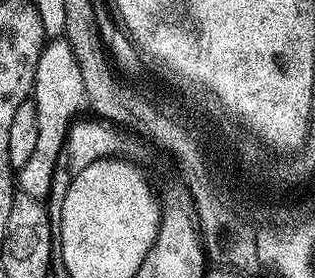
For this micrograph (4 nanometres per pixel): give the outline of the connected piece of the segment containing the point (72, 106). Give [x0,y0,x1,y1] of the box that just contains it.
[18,40,85,199]

